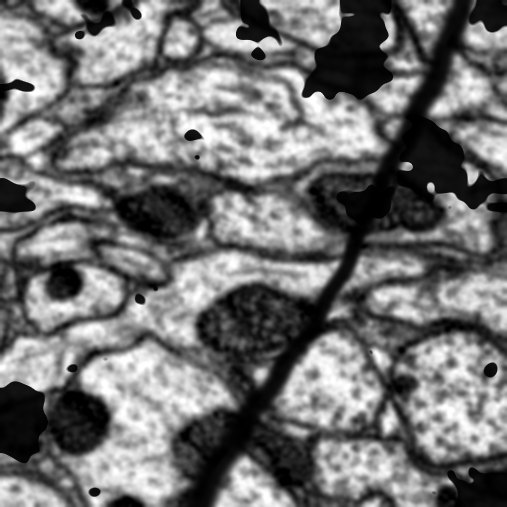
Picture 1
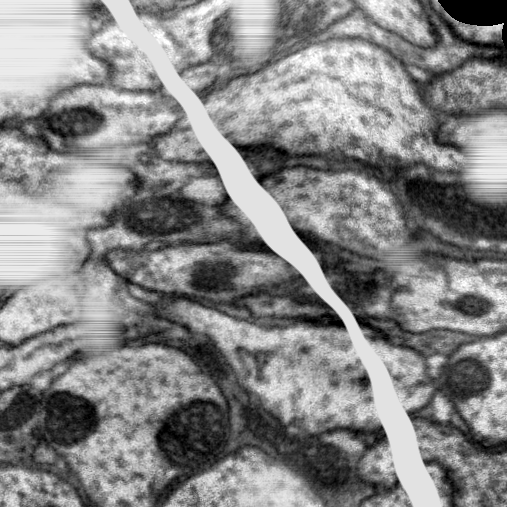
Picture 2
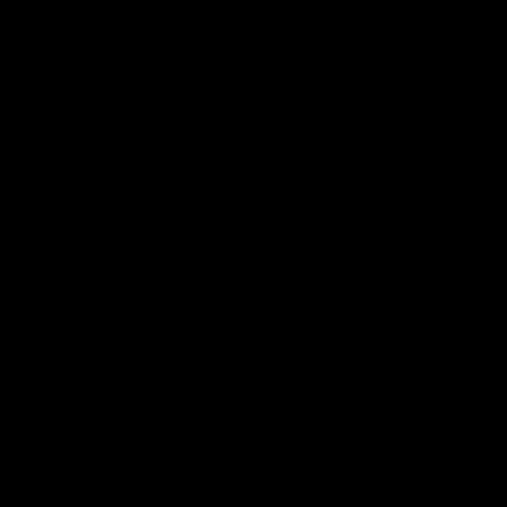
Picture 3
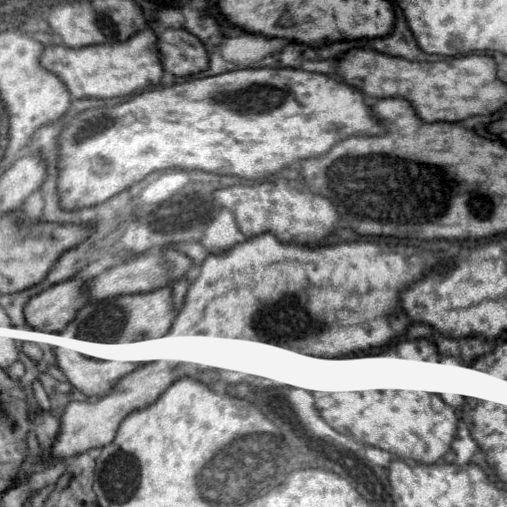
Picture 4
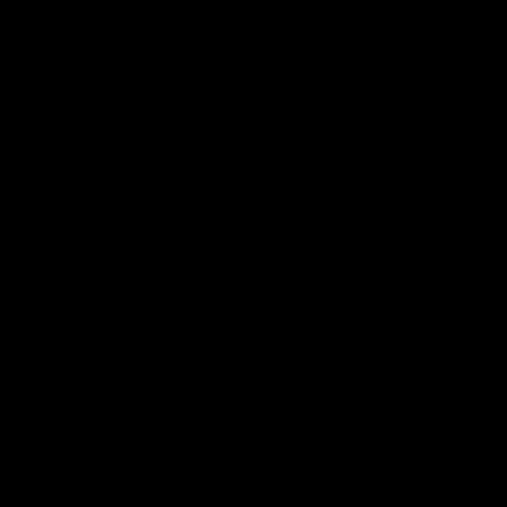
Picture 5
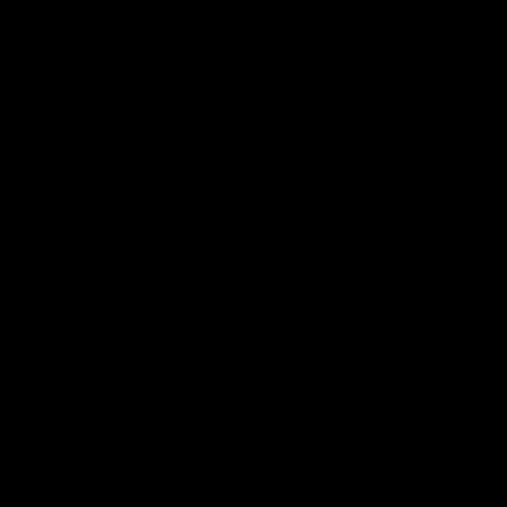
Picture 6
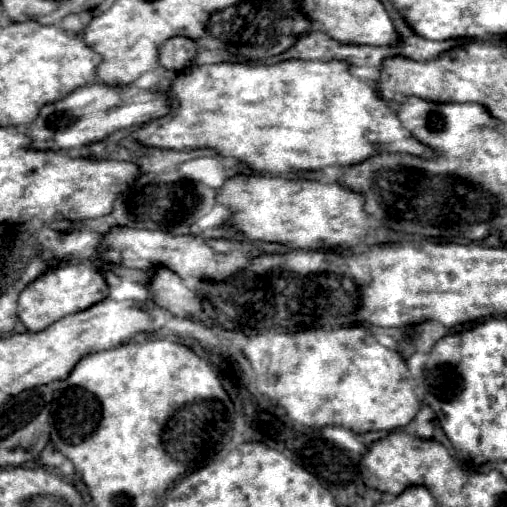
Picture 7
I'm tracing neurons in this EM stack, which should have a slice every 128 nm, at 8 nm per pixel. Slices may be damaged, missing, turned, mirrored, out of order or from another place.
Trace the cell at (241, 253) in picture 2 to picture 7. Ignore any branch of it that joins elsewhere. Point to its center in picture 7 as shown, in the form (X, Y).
(189, 256)

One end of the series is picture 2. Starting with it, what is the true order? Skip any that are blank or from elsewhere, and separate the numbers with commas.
2, 7, 1, 4

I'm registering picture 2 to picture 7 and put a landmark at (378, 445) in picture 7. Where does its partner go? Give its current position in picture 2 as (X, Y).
(367, 445)

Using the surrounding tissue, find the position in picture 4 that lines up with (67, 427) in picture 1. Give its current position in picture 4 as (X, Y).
(115, 479)

